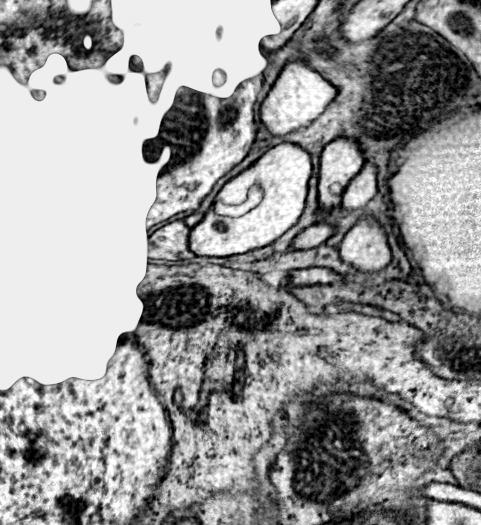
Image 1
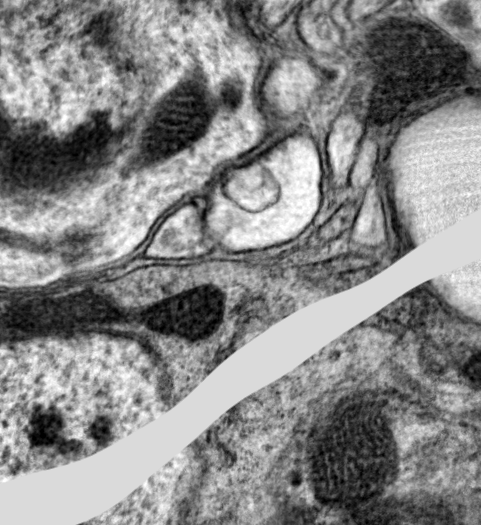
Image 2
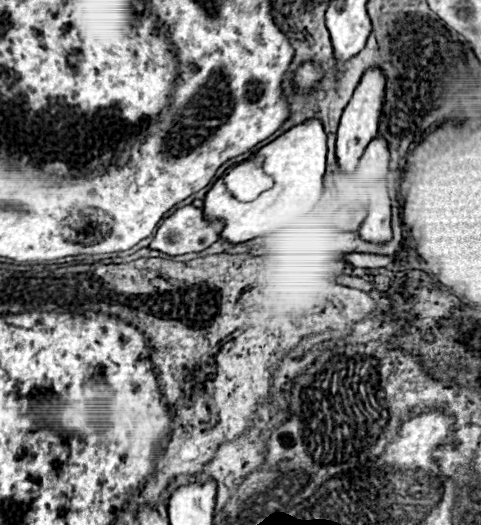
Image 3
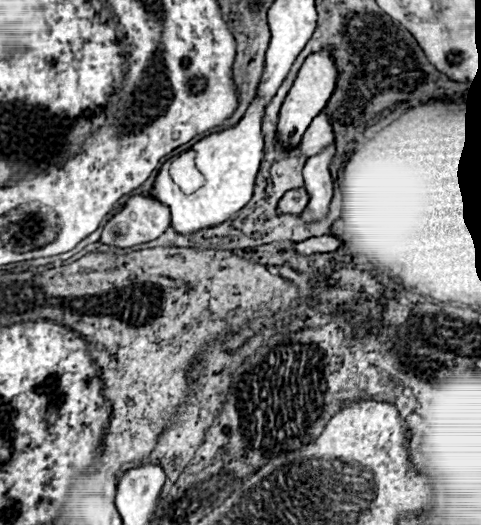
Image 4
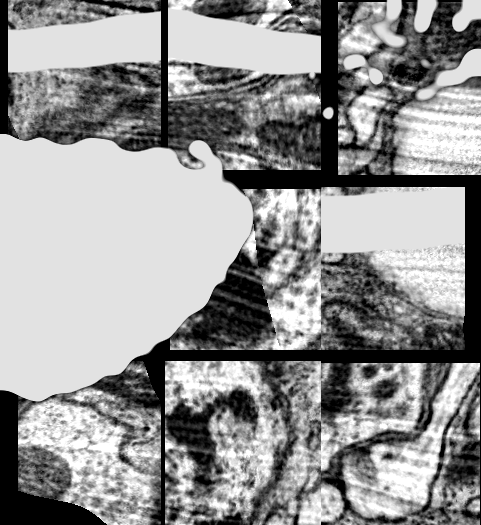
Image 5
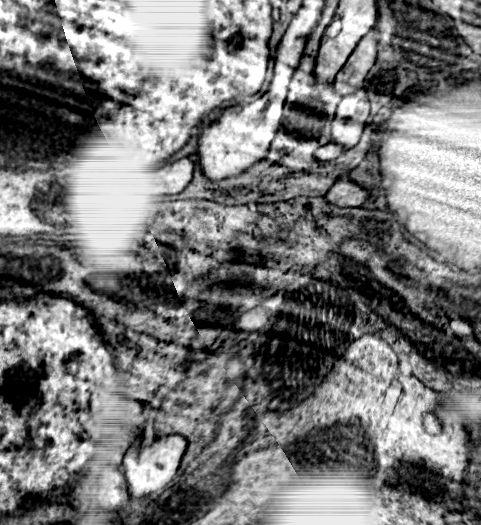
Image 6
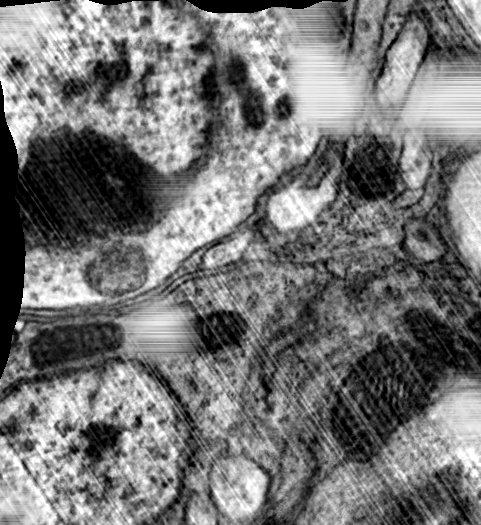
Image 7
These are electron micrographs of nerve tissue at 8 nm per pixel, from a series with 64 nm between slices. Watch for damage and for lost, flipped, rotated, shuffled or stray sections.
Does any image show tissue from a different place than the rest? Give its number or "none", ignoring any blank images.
none

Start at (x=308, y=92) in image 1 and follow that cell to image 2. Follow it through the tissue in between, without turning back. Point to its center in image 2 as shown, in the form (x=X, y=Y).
(x=291, y=86)

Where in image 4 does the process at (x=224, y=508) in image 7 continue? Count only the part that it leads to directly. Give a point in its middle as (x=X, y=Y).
(x=137, y=493)

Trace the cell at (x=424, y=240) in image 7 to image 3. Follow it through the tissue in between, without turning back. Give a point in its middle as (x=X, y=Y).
(x=374, y=261)

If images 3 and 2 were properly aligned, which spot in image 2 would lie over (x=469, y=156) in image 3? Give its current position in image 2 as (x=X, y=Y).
(x=460, y=128)

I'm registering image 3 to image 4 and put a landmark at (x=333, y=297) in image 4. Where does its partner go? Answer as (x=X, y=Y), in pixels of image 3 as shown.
(x=390, y=305)

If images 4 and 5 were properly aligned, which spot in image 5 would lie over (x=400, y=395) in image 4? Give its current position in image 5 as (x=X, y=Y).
(x=99, y=404)

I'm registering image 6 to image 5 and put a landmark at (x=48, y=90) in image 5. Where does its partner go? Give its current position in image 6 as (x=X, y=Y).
(x=219, y=258)

